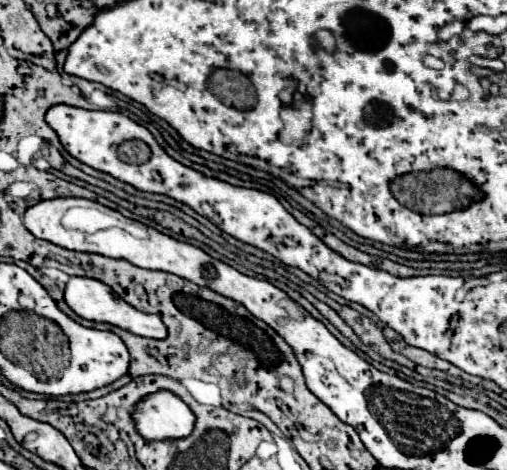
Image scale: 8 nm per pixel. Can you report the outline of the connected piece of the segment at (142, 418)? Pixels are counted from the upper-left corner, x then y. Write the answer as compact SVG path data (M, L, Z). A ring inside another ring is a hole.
M159 389L141 397L131 411L137 433L147 441L185 439L195 429L195 415L175 393Z

